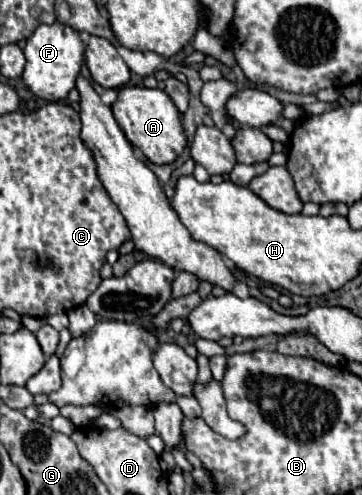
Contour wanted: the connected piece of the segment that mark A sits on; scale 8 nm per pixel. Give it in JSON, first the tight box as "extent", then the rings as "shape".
{"extent":[111,86,187,164],"shape":[[[125,86],[119,90],[117,100],[111,106],[113,116],[119,128],[125,132],[127,140],[139,148],[147,160],[153,164],[169,164],[173,162],[187,144],[183,134],[181,116],[173,100],[159,88],[145,88],[145,86]]]}

